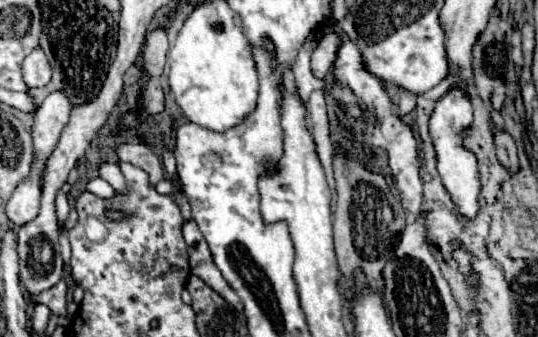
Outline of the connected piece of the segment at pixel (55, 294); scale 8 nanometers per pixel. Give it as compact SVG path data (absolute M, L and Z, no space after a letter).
M60 280L54 288L48 288L46 292L42 292L40 296L32 296L32 304L34 302L42 302L46 304L54 314L60 314L60 316L68 316L66 312L66 302L68 302L68 284L66 280Z

